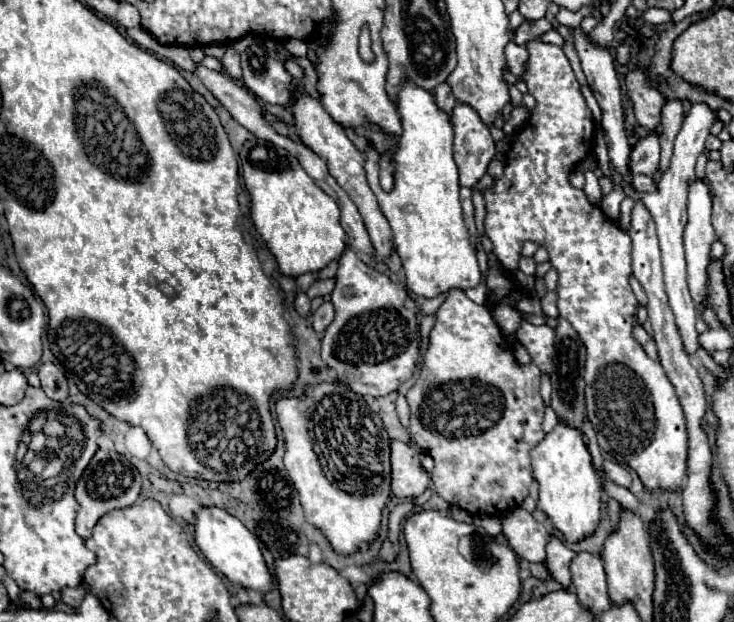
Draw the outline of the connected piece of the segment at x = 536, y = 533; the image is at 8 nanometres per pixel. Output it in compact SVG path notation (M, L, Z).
M517 508L503 520L503 534L519 558L545 562L545 528L523 508Z

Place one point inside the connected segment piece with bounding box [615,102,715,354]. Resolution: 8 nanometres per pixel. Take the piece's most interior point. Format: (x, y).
(668, 206)

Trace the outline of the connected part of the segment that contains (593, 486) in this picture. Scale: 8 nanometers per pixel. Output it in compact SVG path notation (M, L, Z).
M557 422L557 426L533 446L531 468L535 480L539 482L537 508L551 518L553 526L563 532L569 542L579 542L593 534L599 524L601 484L591 466L591 454L583 442L581 430L565 422Z

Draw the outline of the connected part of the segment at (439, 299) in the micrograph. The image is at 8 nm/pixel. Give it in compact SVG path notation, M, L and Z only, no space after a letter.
M443 292L441 296L435 296L435 298L427 298L427 300L423 300L423 304L421 304L421 312L425 312L425 314L435 314L437 308L445 302L445 298L447 298L447 292Z

